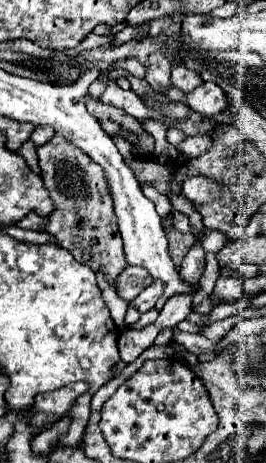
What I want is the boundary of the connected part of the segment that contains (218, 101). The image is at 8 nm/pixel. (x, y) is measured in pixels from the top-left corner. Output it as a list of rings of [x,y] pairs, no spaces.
[[[204,82],[194,88],[194,92],[186,94],[186,104],[204,116],[216,116],[226,108],[226,94],[222,92],[222,88]]]

